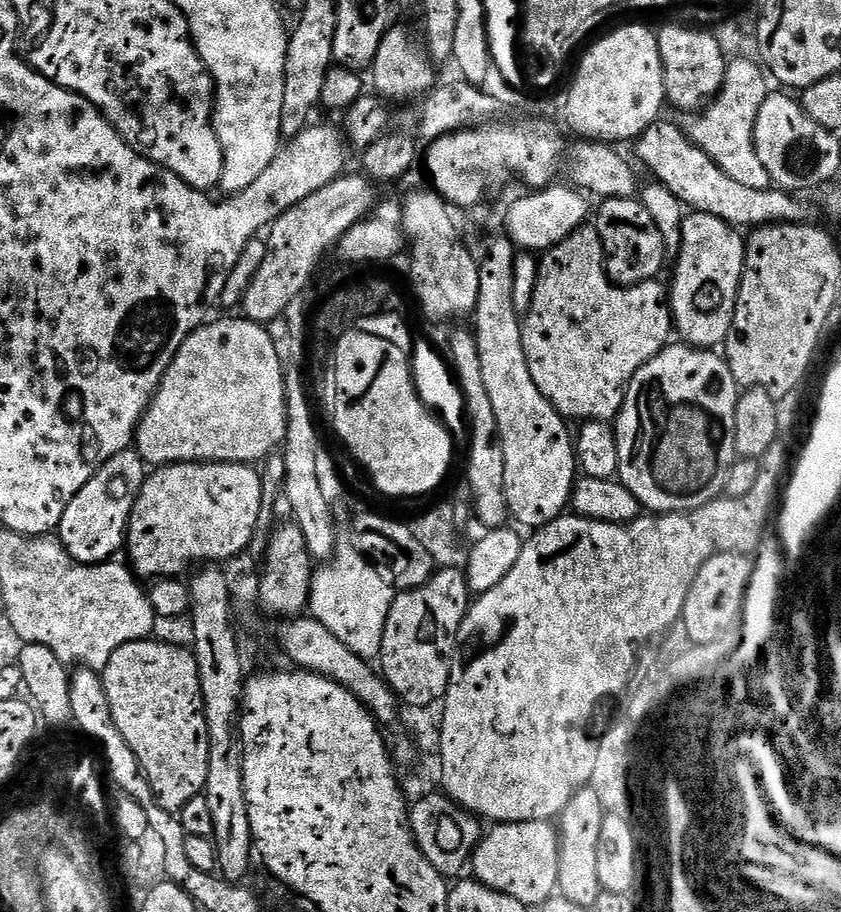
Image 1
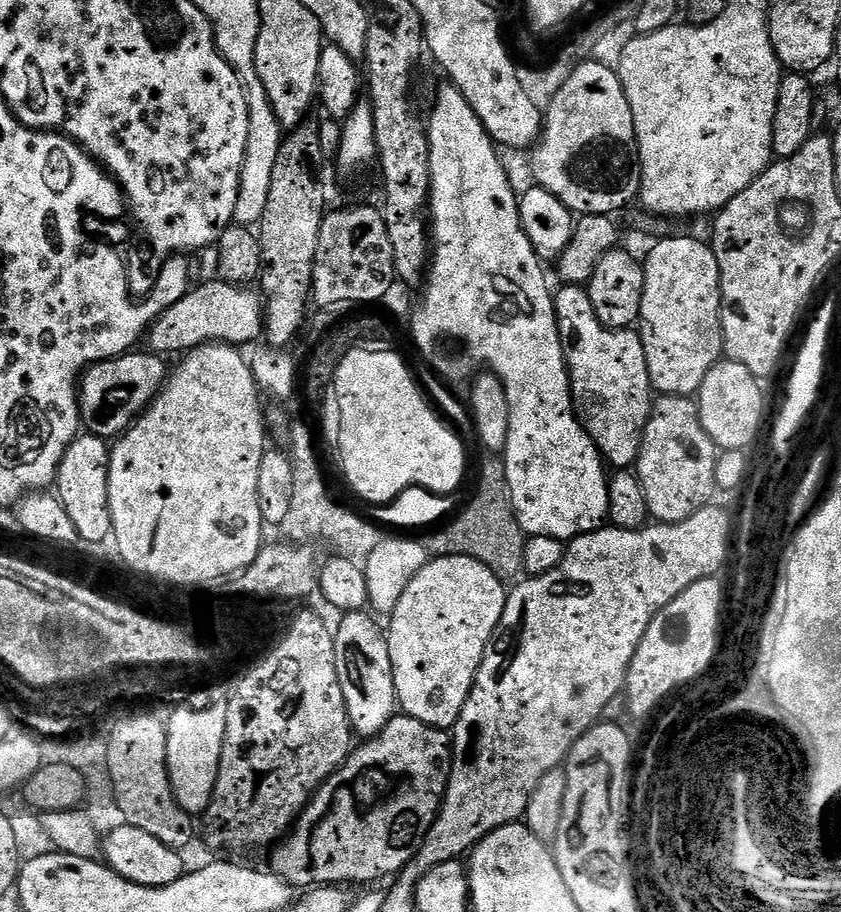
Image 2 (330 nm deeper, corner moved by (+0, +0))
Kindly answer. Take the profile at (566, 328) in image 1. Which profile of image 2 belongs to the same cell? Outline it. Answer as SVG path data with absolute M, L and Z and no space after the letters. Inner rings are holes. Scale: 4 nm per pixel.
M566 284L561 288L555 295L556 314L567 335L574 340L574 348L571 347L568 357L573 373L577 377L580 375L584 382L586 427L604 458L617 469L627 469L639 459L656 401L645 337L638 334L637 325L606 327L598 318L593 300L583 285Z

